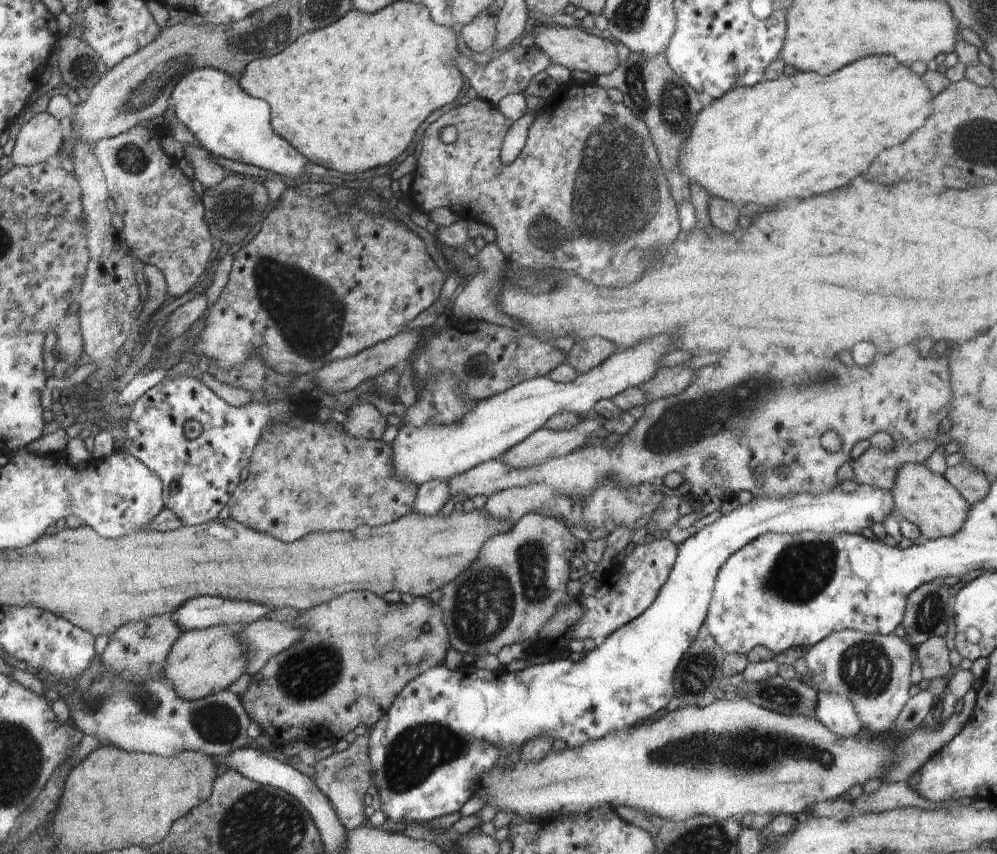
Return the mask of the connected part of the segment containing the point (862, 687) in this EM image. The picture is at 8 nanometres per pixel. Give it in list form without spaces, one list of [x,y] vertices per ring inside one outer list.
[[[846,629],[811,646],[804,657],[814,688],[845,696],[855,706],[868,735],[884,736],[893,728],[894,720],[910,698],[914,652],[908,642],[892,633],[881,635]]]

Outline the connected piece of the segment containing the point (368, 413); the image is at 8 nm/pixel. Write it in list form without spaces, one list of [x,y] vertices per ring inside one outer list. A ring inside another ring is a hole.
[[[358,404],[350,407],[347,419],[340,424],[354,438],[380,439],[386,426],[386,418],[373,405]]]

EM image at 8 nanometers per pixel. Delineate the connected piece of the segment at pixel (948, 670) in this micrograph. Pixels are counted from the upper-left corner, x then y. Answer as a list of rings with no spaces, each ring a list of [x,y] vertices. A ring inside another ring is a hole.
[[[932,637],[925,640],[916,649],[917,658],[922,665],[924,679],[949,677],[955,670],[948,658],[950,650],[944,637]]]

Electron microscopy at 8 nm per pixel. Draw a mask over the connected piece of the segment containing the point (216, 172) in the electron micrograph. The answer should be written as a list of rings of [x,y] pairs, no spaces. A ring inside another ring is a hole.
[[[184,145],[183,150],[186,160],[192,162],[194,178],[198,179],[206,189],[216,186],[225,177],[225,168],[210,157],[210,152],[202,145]]]

